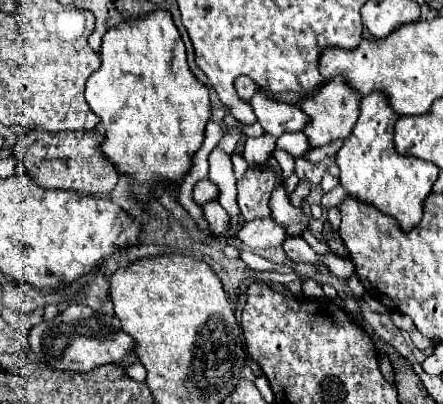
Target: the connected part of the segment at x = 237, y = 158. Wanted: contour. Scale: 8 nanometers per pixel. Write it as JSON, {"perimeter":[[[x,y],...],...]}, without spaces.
{"perimeter":[[[233,153],[230,155],[230,158],[233,164],[233,171],[236,179],[242,178],[249,167],[248,163],[240,154]]]}

